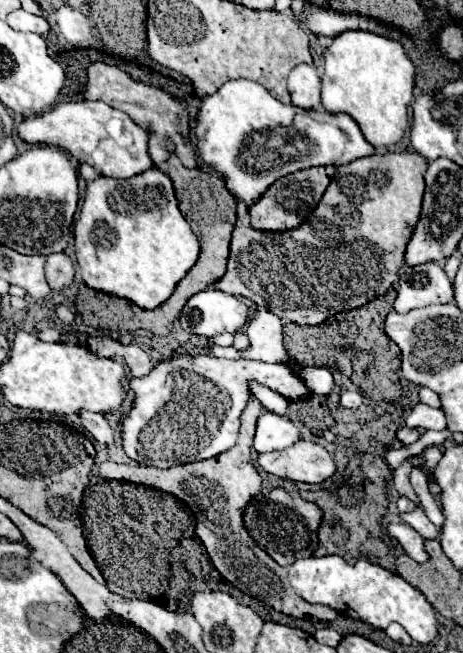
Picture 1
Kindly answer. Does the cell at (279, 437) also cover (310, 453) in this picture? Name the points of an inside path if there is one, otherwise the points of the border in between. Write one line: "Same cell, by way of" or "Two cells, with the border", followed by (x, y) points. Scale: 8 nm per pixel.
Two cells, with the border (256, 455), (265, 452), (285, 450), (285, 448), (289, 448), (289, 446), (293, 446), (293, 444), (297, 444), (298, 441), (301, 441), (303, 439)

